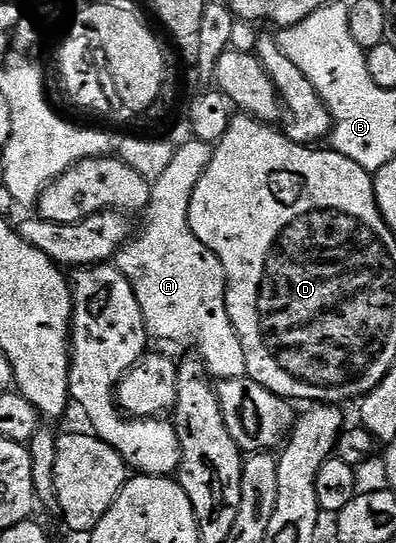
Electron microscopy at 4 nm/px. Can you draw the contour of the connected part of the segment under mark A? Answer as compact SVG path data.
M178 144L174 150L172 162L168 170L160 174L160 178L153 181L152 199L148 209L150 221L146 229L129 242L123 243L117 249L116 267L128 278L136 298L140 302L140 310L144 314L146 331L151 337L159 336L162 340L194 340L197 355L206 366L206 371L215 381L241 380L246 376L246 363L244 362L244 346L240 346L240 338L228 318L226 309L226 271L220 258L204 242L192 234L188 222L190 199L208 166L214 157L215 145Z

